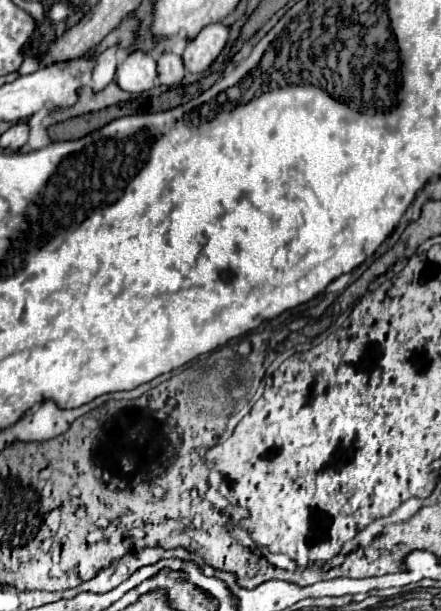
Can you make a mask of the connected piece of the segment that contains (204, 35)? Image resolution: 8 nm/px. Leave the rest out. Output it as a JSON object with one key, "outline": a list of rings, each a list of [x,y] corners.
{"outline":[[[210,23],[206,25],[192,41],[188,41],[182,61],[186,71],[190,73],[202,73],[206,71],[212,61],[220,55],[228,41],[228,27],[222,23]]]}

